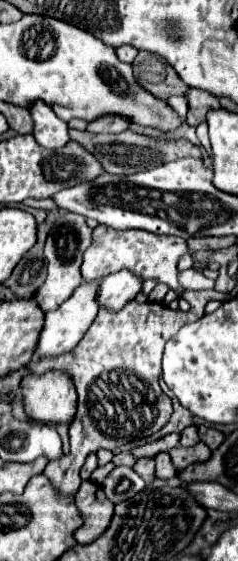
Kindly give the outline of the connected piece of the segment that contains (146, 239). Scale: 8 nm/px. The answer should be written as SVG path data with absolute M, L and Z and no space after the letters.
M99 225L93 231L93 245L83 255L81 273L83 273L85 281L91 281L91 279L107 277L121 269L129 269L129 271L137 273L137 277L141 277L141 279L157 279L157 281L169 285L181 297L185 289L177 281L177 261L185 253L189 253L189 249L181 237L159 237L159 235L137 231L137 229L115 231L105 225Z

